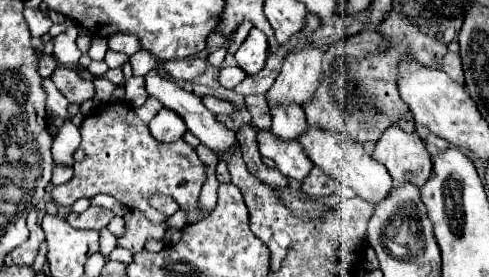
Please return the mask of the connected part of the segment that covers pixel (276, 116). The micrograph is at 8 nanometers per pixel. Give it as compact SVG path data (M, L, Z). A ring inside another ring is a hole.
M280 103L270 105L272 111L272 131L280 139L298 139L306 129L304 109L298 103Z

